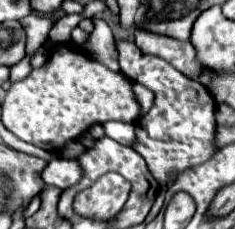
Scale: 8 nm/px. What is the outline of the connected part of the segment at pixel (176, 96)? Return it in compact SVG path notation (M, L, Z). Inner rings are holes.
M119 40L119 64L121 72L133 80L133 66L135 82L145 84L149 90L155 92L155 102L151 112L137 120L137 152L143 154L151 174L159 184L167 184L167 176L173 172L183 172L189 166L203 164L215 152L213 138L215 138L215 100L209 90L185 74L177 72L169 62L143 54L133 42Z

